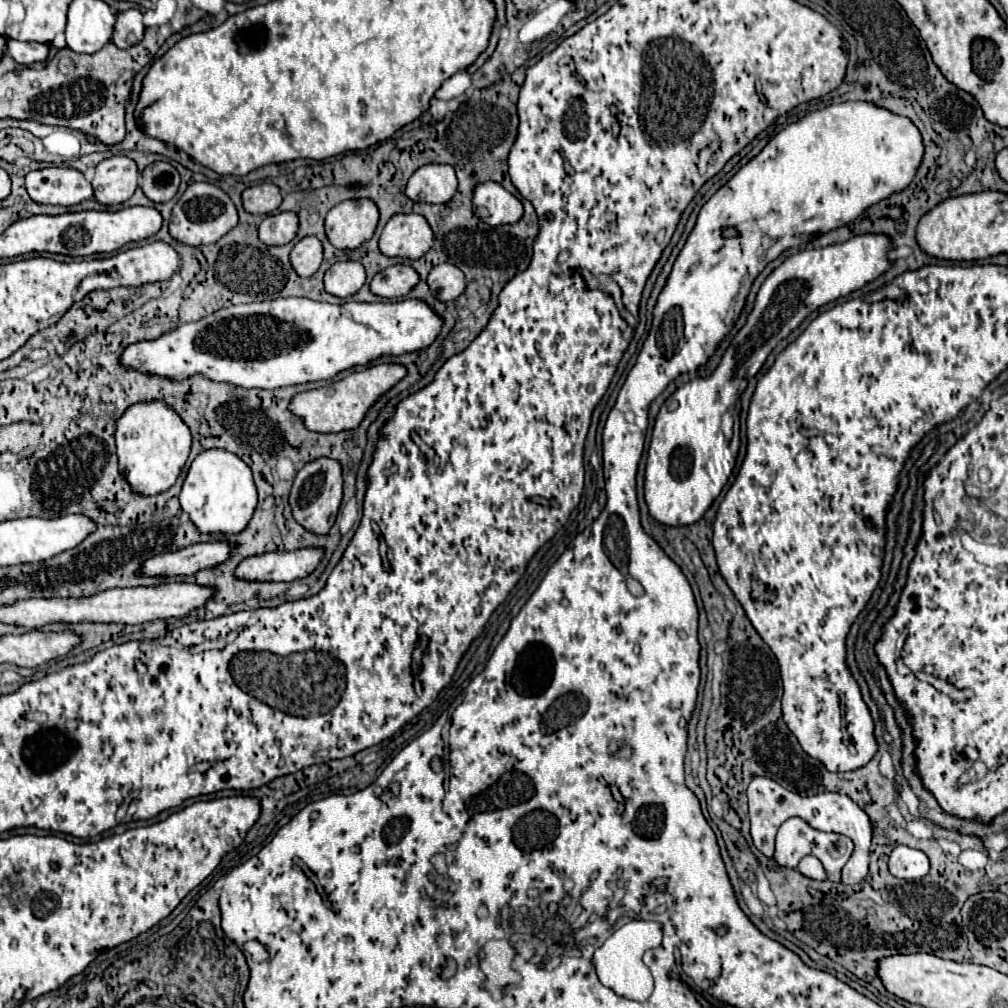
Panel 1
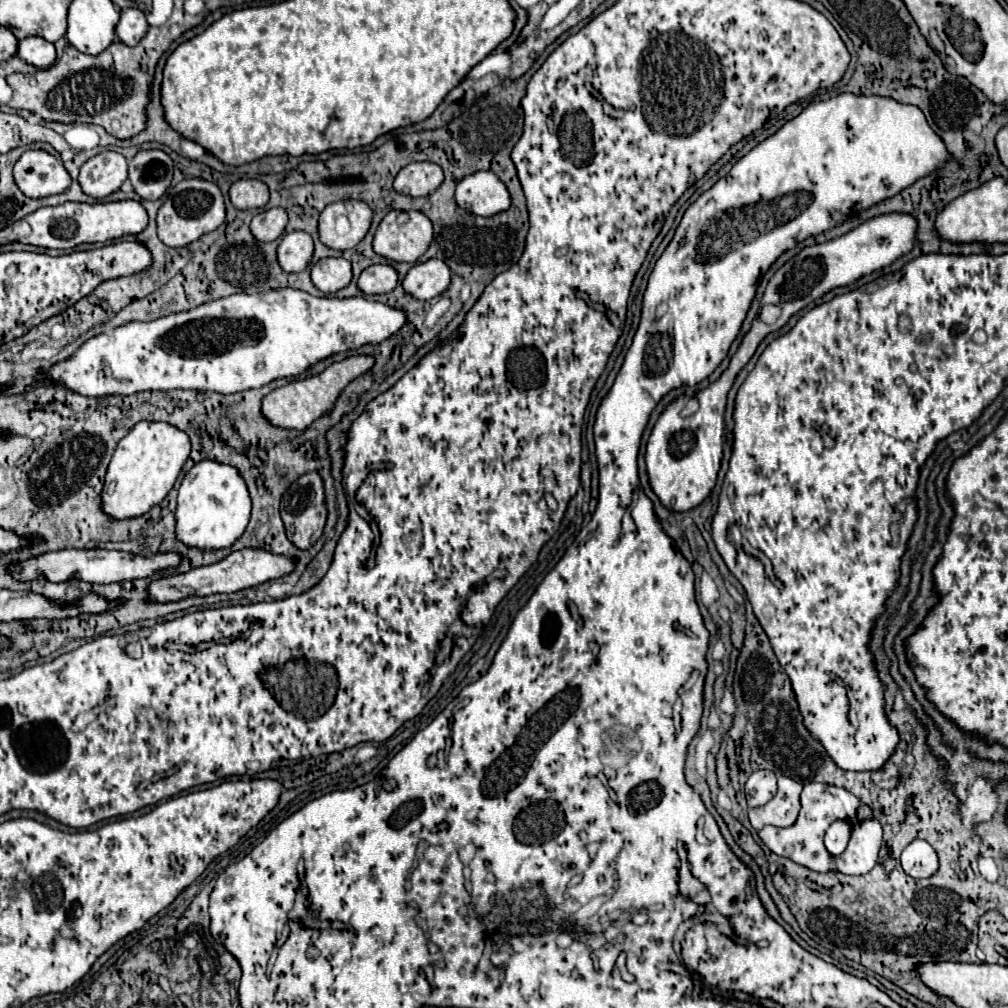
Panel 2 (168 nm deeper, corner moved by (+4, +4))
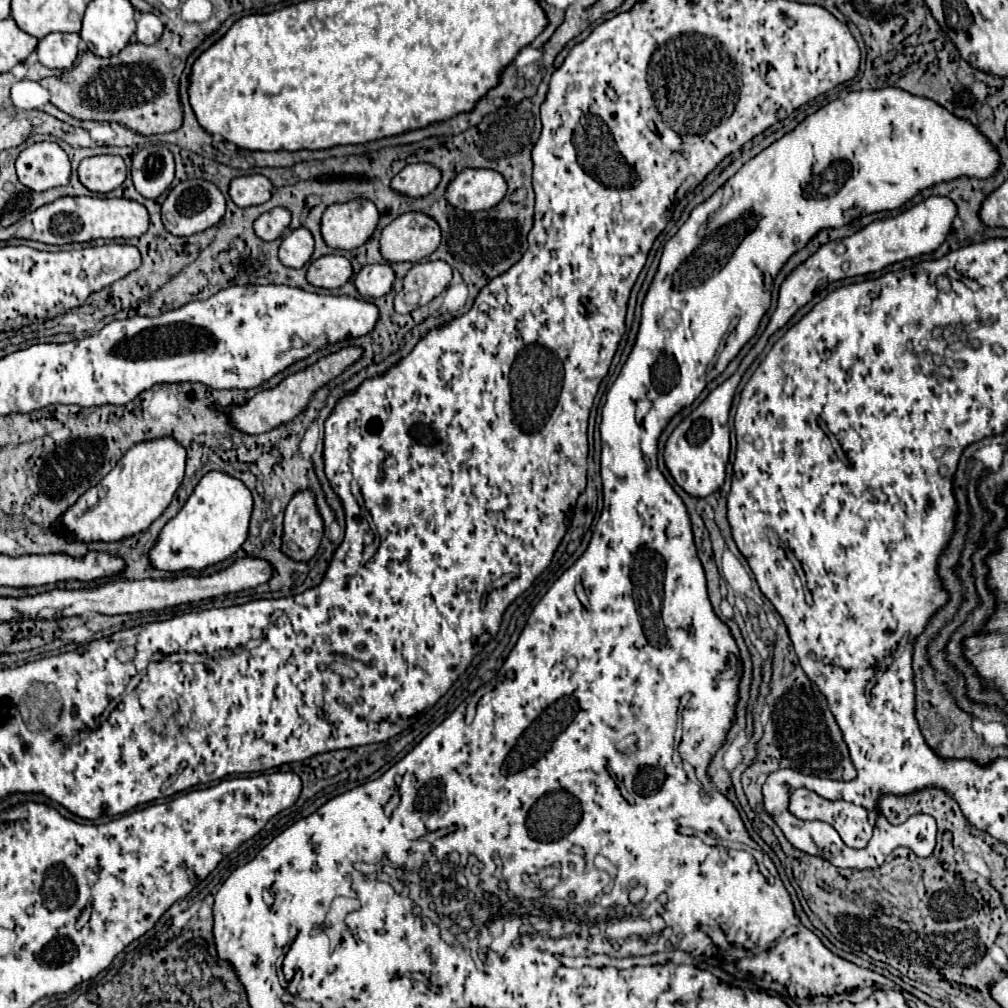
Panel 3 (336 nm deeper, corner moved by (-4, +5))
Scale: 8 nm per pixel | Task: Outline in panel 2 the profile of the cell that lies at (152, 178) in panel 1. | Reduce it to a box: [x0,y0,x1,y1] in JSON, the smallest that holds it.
[128,150,172,200]

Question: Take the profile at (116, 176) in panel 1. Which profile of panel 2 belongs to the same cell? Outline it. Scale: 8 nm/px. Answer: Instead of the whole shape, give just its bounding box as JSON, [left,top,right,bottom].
[78,152,128,198]

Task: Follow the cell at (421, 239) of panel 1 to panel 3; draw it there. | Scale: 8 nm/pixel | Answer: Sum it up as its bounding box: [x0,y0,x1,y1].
[380,213,440,263]

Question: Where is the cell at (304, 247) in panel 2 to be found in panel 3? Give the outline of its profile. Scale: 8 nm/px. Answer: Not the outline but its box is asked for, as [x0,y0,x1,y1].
[280,227,314,269]

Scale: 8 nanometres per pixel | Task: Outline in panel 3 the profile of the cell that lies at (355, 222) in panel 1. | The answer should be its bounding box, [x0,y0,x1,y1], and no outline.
[322,199,378,249]

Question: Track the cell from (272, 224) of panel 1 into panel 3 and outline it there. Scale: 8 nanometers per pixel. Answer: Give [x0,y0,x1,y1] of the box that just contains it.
[254,207,290,241]

